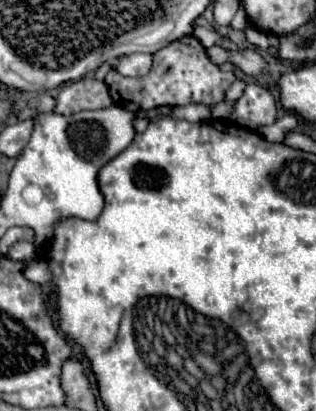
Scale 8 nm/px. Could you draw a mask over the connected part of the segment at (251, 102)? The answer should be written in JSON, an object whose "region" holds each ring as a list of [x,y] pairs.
{"region":[[[247,84],[243,96],[235,104],[231,120],[251,130],[273,124],[277,120],[277,106],[269,88],[261,84]]]}

